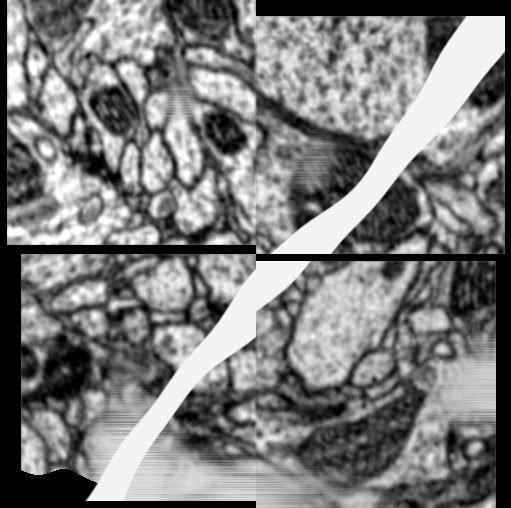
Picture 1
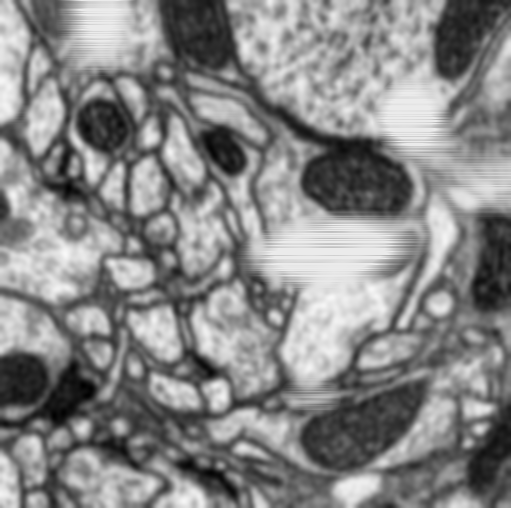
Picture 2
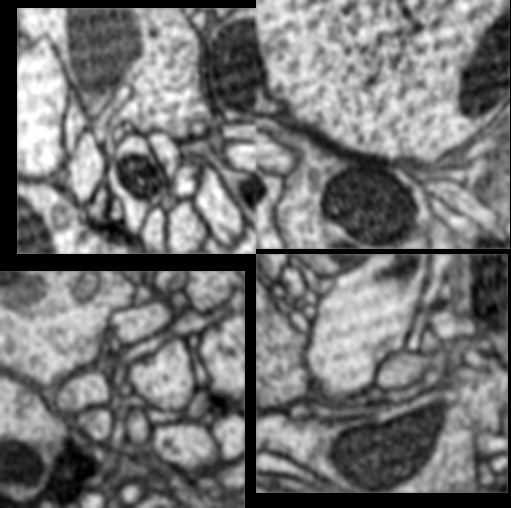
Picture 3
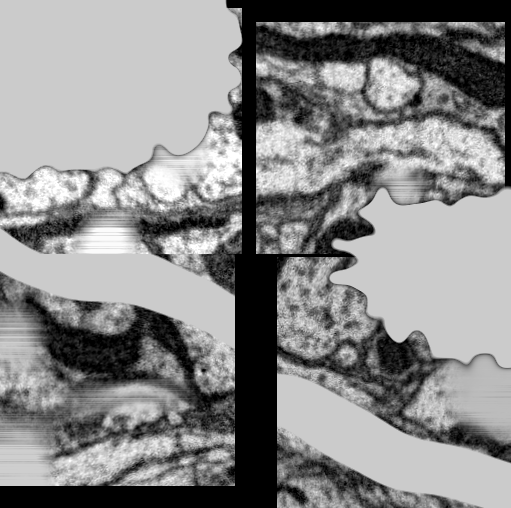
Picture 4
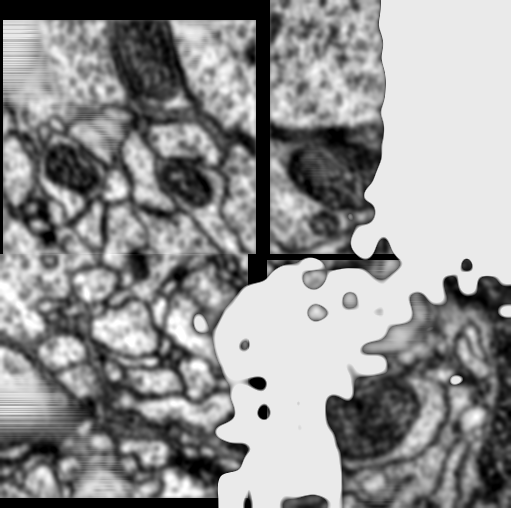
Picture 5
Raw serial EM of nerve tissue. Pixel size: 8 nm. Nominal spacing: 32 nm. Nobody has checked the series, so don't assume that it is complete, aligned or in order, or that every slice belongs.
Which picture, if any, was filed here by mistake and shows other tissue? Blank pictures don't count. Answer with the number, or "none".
4

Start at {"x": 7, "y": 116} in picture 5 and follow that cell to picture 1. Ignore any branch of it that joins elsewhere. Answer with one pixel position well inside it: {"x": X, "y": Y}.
{"x": 37, "y": 60}

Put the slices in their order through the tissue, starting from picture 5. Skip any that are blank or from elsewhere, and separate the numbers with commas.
5, 2, 3, 1

